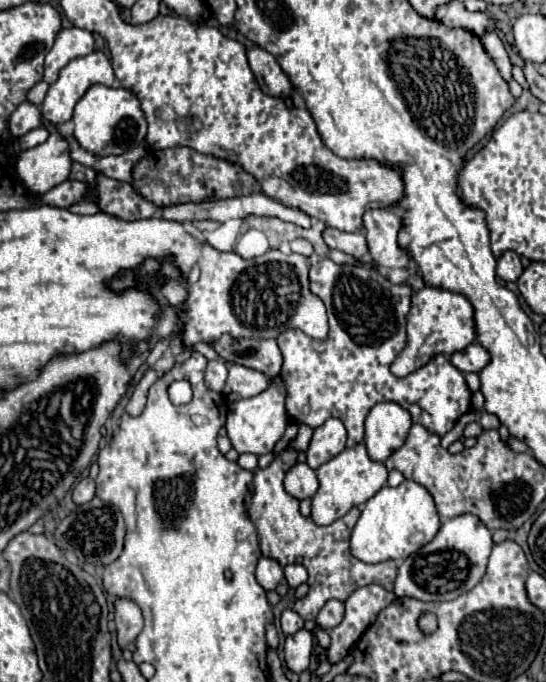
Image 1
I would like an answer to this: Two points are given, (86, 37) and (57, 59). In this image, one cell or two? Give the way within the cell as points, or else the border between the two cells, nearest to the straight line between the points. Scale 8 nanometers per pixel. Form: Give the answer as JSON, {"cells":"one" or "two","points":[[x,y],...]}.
{"cells":"one","points":[[68,52]]}

